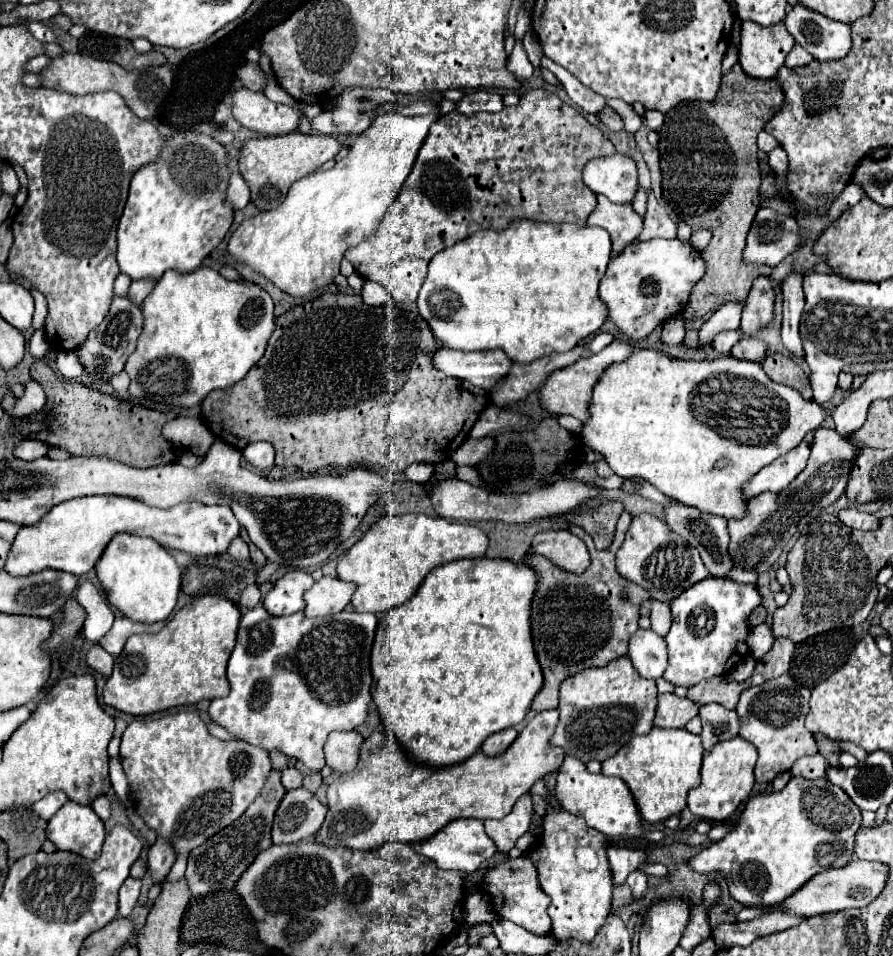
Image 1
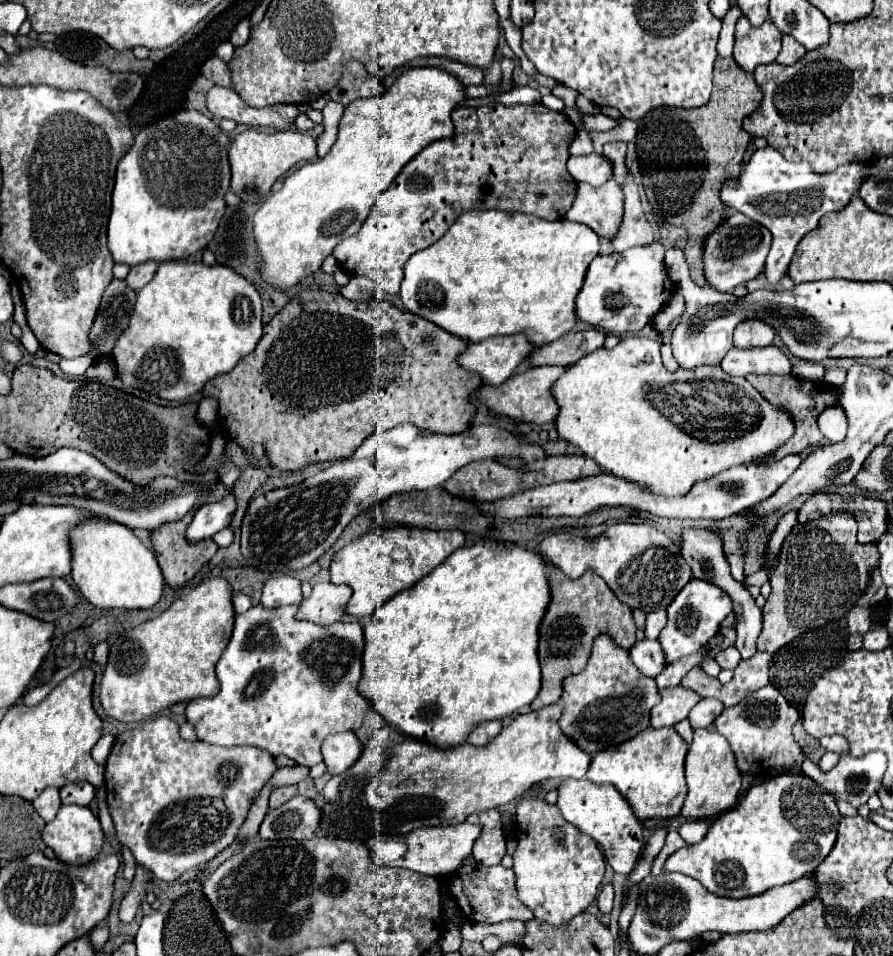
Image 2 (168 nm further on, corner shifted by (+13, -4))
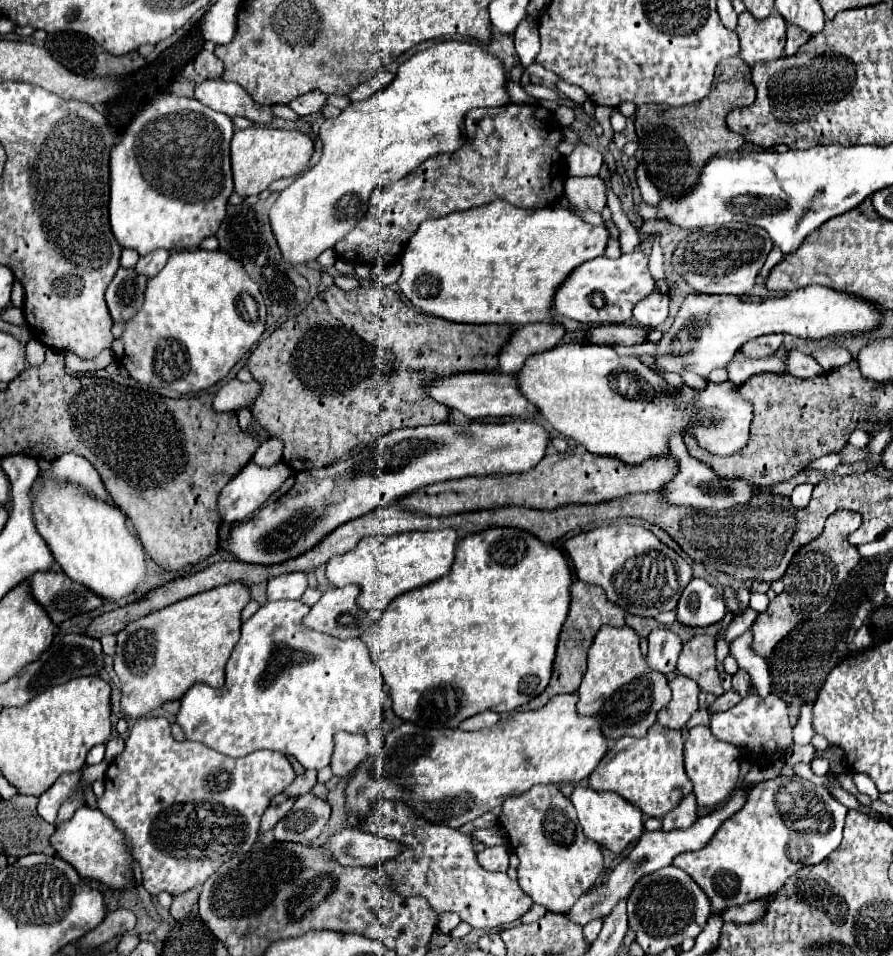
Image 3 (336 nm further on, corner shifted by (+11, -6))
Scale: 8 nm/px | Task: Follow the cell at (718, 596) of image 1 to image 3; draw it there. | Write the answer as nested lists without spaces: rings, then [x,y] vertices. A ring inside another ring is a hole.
[[[692,578],[692,582],[684,588],[678,600],[678,622],[682,626],[704,628],[718,624],[726,614],[726,604],[720,592],[702,578]]]

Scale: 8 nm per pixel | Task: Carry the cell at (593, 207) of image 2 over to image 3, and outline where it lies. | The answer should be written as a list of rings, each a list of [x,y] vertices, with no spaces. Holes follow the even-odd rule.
[[[568,176],[566,180],[566,198],[570,206],[576,210],[594,210],[602,212],[606,208],[606,182],[596,176],[596,178],[572,178]]]

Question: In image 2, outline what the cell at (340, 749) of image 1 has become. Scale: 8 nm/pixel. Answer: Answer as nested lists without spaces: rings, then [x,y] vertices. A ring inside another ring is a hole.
[[[340,732],[330,734],[322,742],[324,764],[328,766],[330,774],[340,774],[350,768],[362,752],[362,744],[354,732]]]

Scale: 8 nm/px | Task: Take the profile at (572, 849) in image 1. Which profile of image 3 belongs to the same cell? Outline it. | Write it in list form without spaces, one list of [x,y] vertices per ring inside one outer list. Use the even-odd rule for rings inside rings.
[[[534,786],[532,790],[516,798],[508,798],[508,802],[504,802],[500,812],[500,824],[508,832],[510,846],[520,858],[520,864],[518,864],[520,888],[536,904],[542,904],[554,914],[566,914],[576,904],[576,900],[596,884],[596,880],[604,870],[604,858],[602,858],[600,846],[584,836],[584,832],[580,830],[580,824],[576,822],[576,810],[572,802],[568,802],[568,798],[560,794],[558,786]]]

